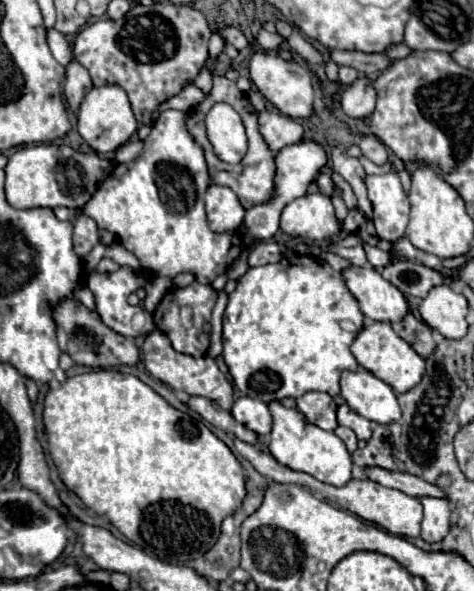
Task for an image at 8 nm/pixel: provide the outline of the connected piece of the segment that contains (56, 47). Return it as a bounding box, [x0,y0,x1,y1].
[48,28,72,68]

